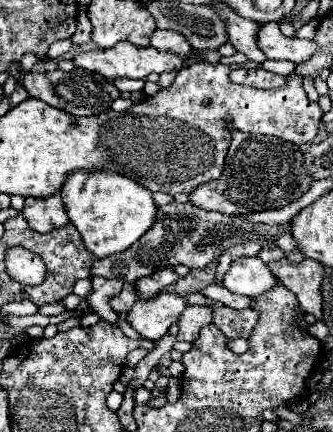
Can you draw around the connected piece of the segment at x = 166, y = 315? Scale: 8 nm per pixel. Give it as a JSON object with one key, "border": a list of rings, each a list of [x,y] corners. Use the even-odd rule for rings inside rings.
{"border":[[[162,291],[150,299],[138,299],[128,311],[126,319],[140,333],[140,337],[158,341],[166,335],[168,327],[180,319],[184,309],[184,297],[170,291]]]}

